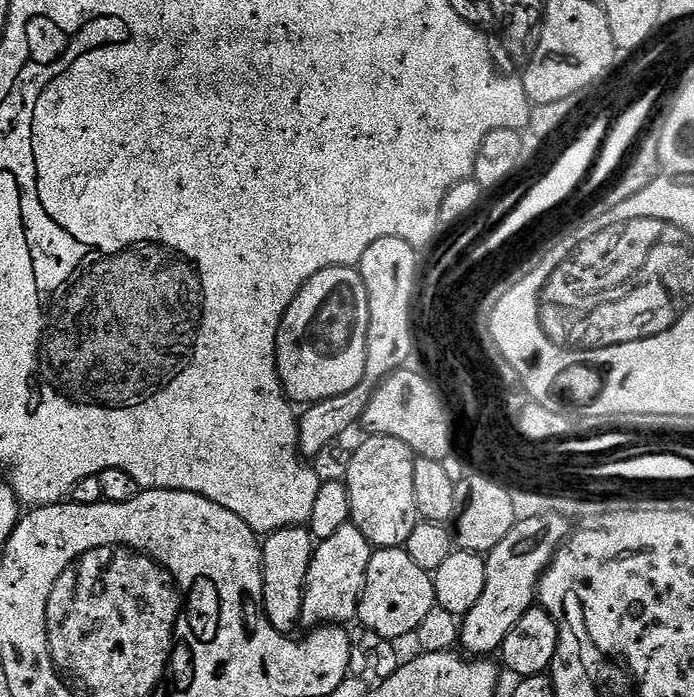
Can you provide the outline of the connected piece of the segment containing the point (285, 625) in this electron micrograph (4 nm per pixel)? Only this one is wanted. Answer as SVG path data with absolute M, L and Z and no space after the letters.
M304 526L283 528L263 537L258 575L264 587L264 613L274 630L292 634L300 624L306 574L310 570L313 551L312 533Z

